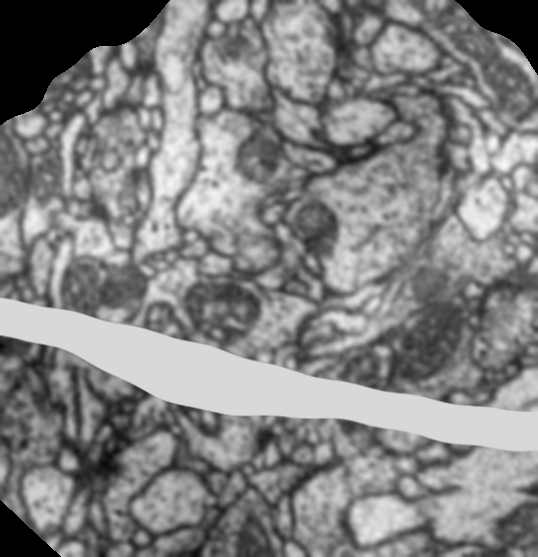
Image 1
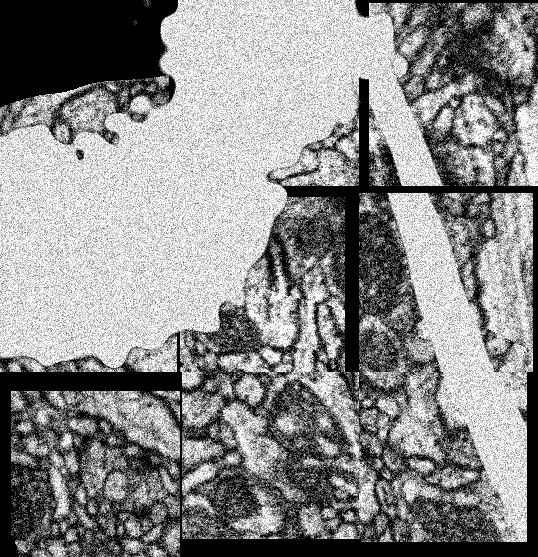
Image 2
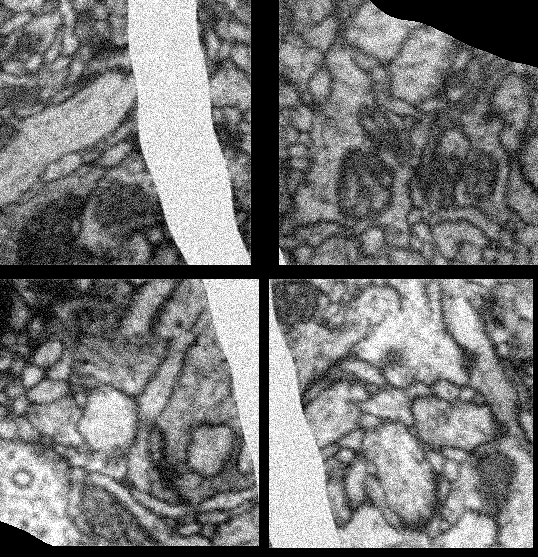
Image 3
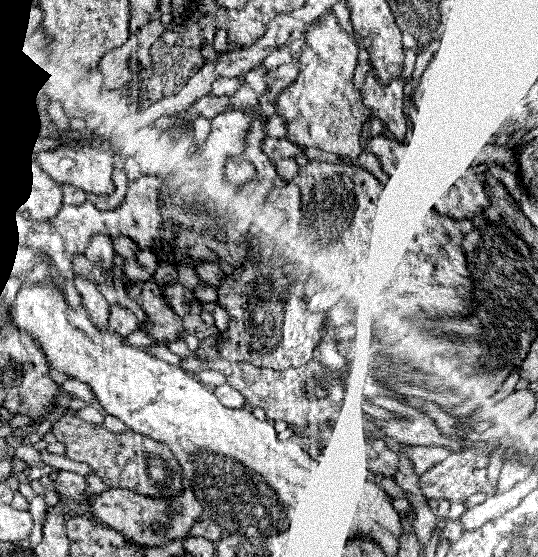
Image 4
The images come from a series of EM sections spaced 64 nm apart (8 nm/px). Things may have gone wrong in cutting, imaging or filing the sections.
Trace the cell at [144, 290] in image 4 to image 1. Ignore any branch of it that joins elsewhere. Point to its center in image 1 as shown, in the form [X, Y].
[317, 502]

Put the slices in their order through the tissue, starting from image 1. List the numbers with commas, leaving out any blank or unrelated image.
1, 2, 3, 4

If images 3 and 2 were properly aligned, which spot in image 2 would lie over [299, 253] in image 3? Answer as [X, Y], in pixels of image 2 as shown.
[276, 354]

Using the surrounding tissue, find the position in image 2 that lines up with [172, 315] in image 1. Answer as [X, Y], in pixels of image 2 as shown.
[305, 468]

